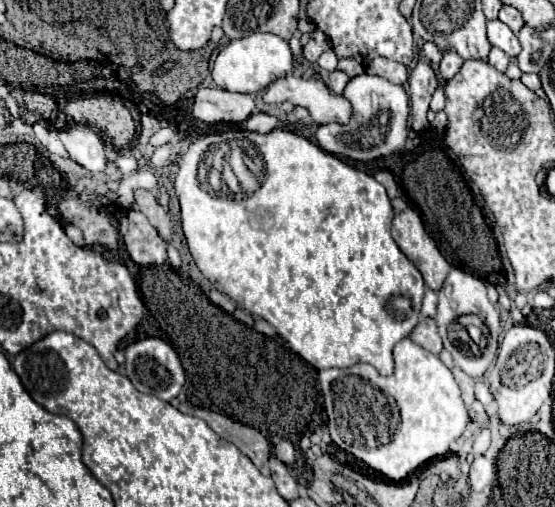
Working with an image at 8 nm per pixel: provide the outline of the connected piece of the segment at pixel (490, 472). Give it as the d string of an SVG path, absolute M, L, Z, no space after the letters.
M478 456L470 466L470 484L474 490L484 490L494 476L494 466L486 456Z

